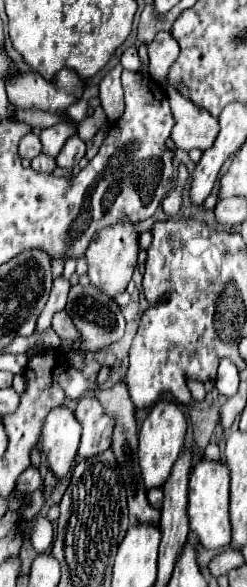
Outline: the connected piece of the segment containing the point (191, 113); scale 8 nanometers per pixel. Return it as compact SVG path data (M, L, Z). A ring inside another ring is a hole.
M168 85L168 99L176 119L172 129L172 141L178 149L208 149L218 135L218 119L198 109L190 99L184 99L172 85Z

